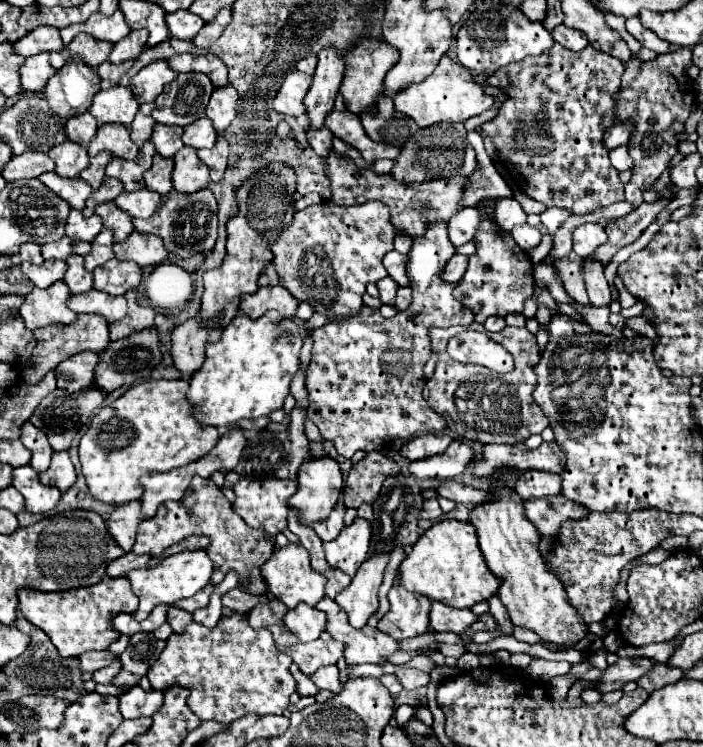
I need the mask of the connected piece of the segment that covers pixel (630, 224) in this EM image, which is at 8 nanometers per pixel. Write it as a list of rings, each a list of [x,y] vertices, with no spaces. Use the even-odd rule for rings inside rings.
[[[661,201],[659,205],[649,205],[649,203],[641,203],[633,213],[629,213],[627,217],[619,217],[619,219],[613,219],[611,225],[605,225],[605,231],[609,235],[609,241],[605,241],[597,251],[595,255],[599,257],[599,261],[603,265],[607,265],[611,261],[611,257],[615,257],[615,253],[633,243],[649,225],[651,221],[657,217],[657,213],[667,207],[665,201]]]

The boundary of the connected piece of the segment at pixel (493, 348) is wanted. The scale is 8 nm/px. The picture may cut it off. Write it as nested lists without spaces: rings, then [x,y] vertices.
[[[465,331],[451,337],[447,353],[459,363],[477,363],[497,373],[507,373],[514,369],[514,359],[507,349],[489,339],[485,333]]]

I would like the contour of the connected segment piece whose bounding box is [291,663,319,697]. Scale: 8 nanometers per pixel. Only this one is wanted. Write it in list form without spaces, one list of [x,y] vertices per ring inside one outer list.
[[[293,663],[291,665],[291,675],[295,677],[295,681],[297,681],[297,693],[301,695],[301,697],[307,697],[307,695],[315,695],[319,689],[315,687],[315,683],[311,683],[309,681],[309,677],[307,675],[303,675],[301,673],[301,669]]]

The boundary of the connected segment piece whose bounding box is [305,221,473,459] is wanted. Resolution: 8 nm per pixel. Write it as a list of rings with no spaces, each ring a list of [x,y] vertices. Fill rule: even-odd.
[[[435,221],[435,225],[427,225],[423,235],[413,237],[413,245],[409,251],[409,269],[407,275],[411,279],[413,301],[409,309],[397,313],[393,319],[385,319],[379,309],[371,309],[367,305],[355,317],[343,321],[331,321],[313,331],[313,357],[311,365],[305,373],[305,387],[309,391],[311,407],[307,409],[307,417],[319,427],[321,437],[331,441],[339,455],[351,459],[355,451],[377,451],[391,449],[397,451],[399,445],[409,441],[409,437],[419,433],[439,433],[445,431],[447,423],[441,415],[437,415],[431,407],[425,407],[421,395],[421,379],[423,365],[431,355],[431,341],[427,331],[431,327],[451,327],[451,325],[469,325],[473,323],[473,313],[453,297],[455,285],[443,283],[439,279],[445,263],[453,257],[455,247],[447,237],[445,221]]]

